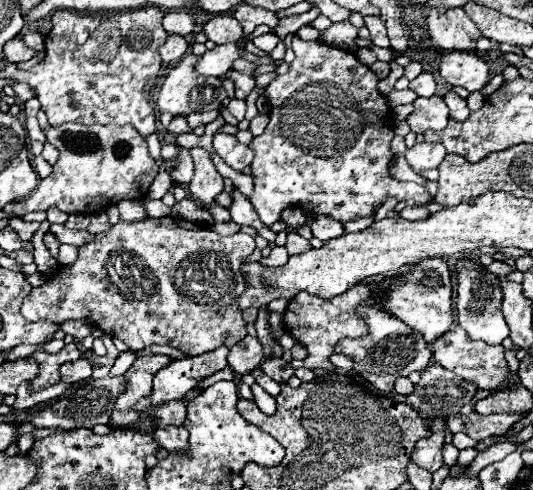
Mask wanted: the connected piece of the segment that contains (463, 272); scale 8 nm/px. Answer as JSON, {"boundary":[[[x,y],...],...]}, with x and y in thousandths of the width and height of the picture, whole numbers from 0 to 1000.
{"boundary":[[[863,527],[856,535],[856,559],[859,559],[859,608],[856,608],[859,661],[878,678],[886,694],[908,694],[912,702],[942,702],[942,694],[957,686],[957,673],[942,645],[938,563],[923,559],[904,539],[882,527]]]}

